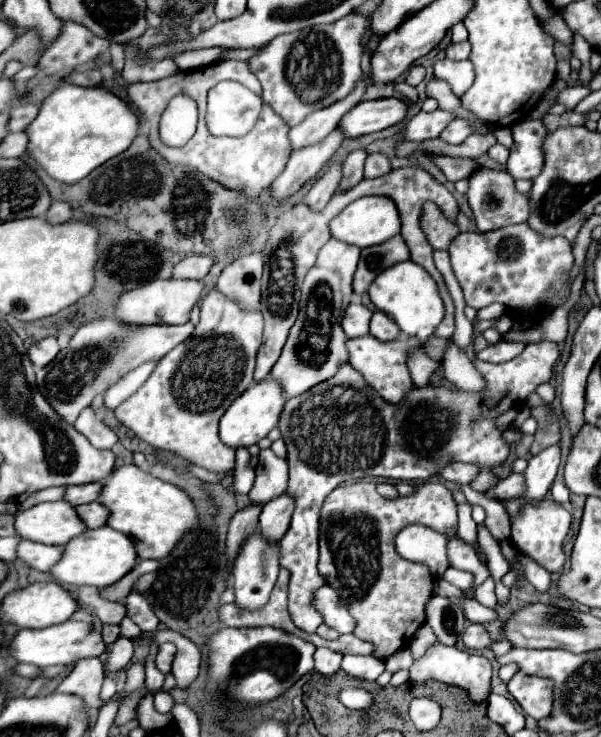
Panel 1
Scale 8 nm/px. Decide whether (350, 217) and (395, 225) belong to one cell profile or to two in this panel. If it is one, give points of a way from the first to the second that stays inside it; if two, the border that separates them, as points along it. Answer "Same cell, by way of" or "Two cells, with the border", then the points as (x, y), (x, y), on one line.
Same cell, by way of (376, 226)

